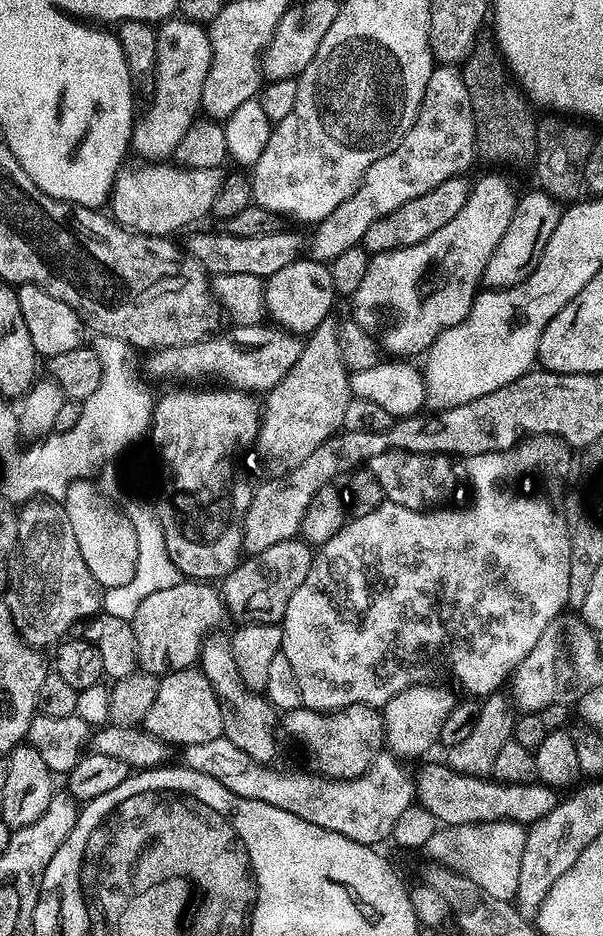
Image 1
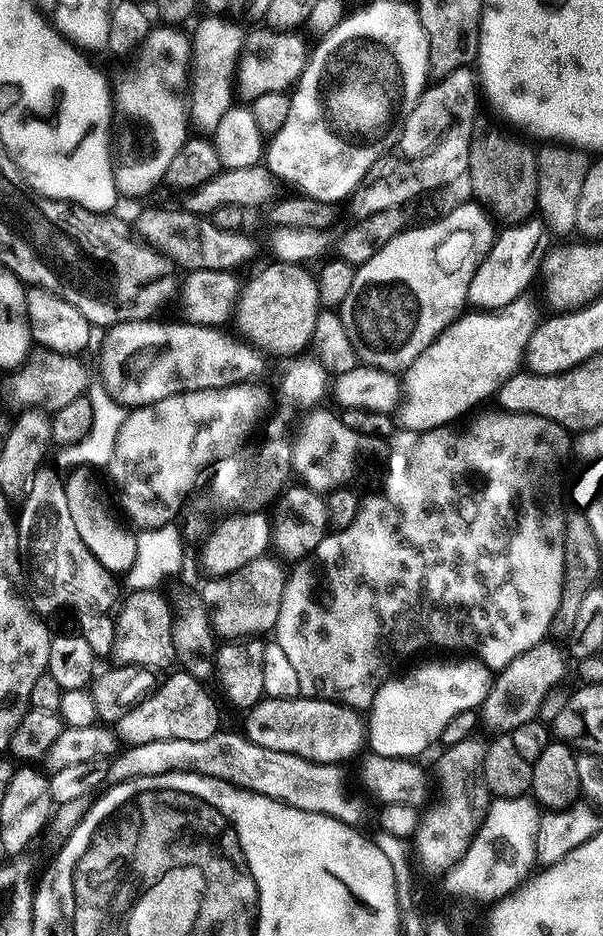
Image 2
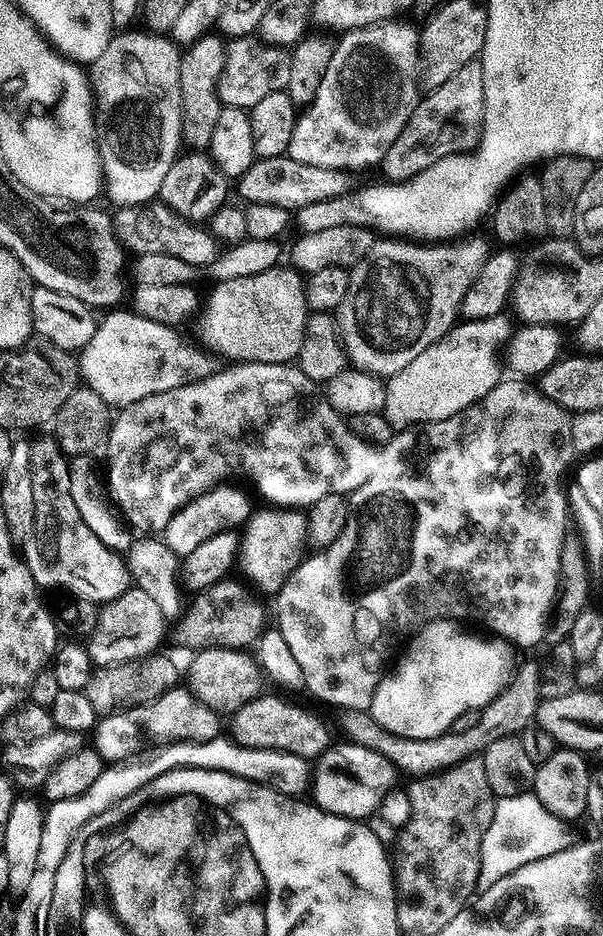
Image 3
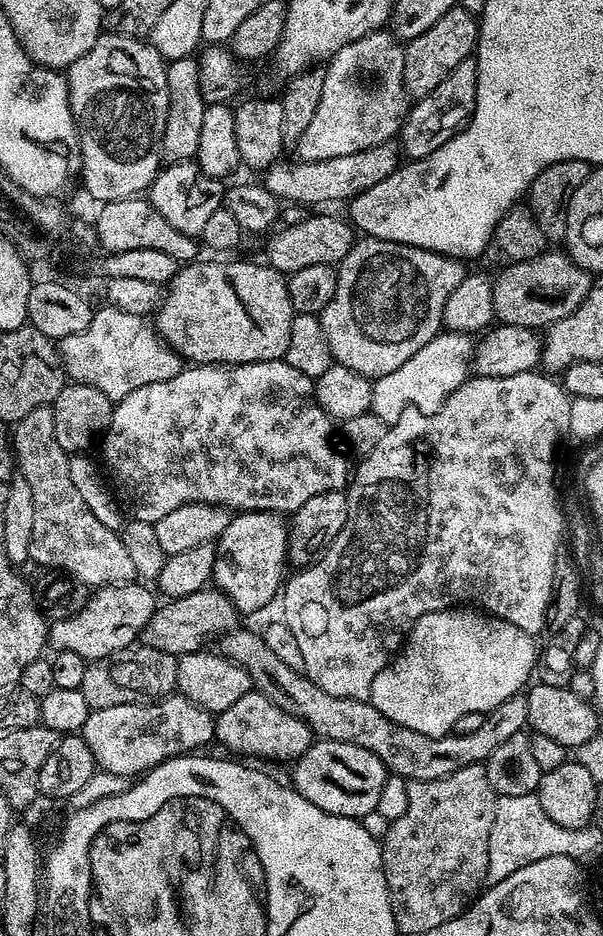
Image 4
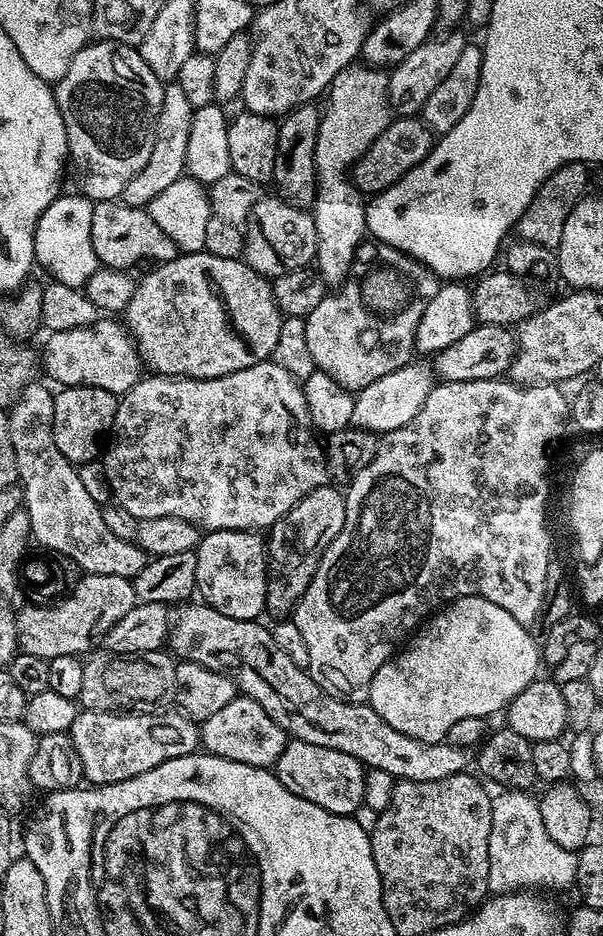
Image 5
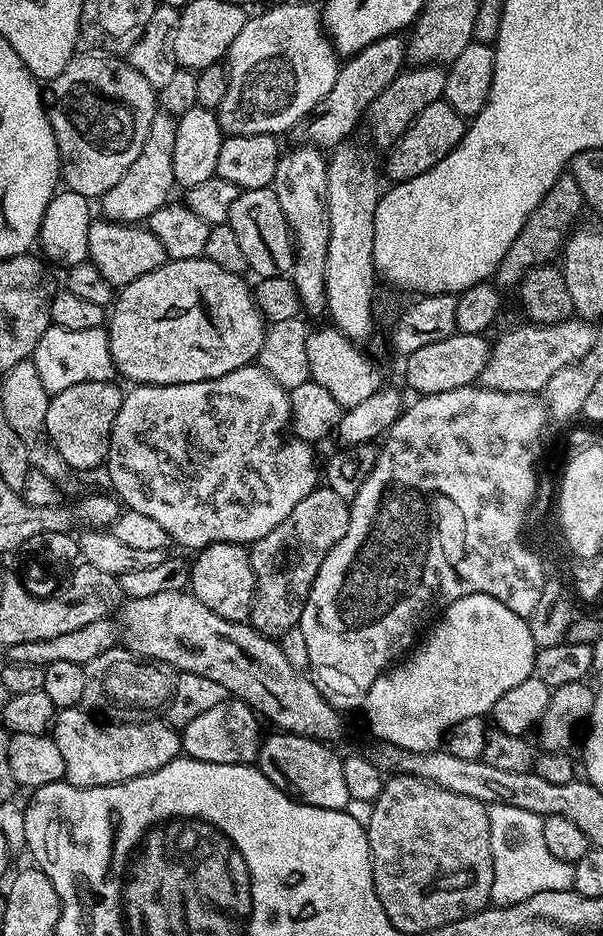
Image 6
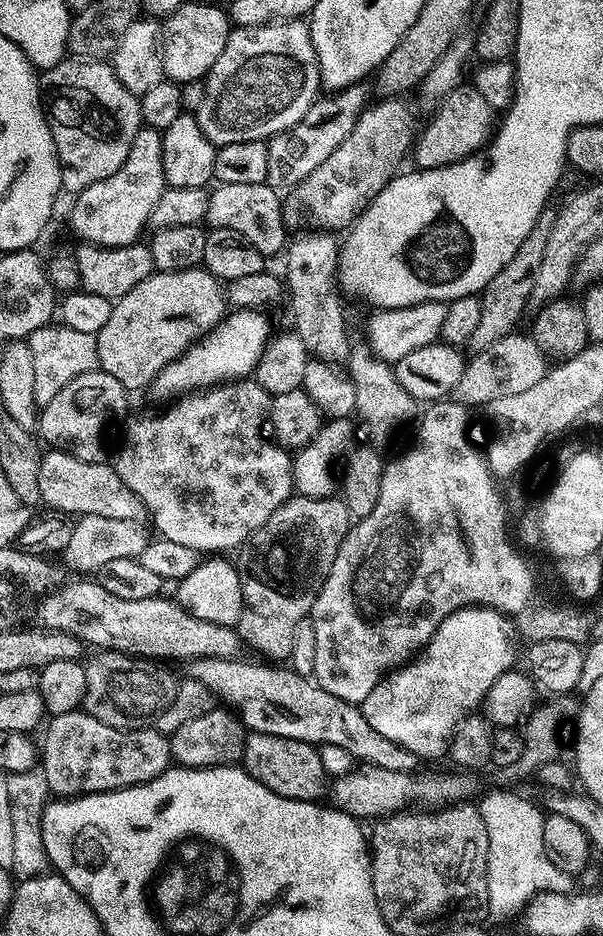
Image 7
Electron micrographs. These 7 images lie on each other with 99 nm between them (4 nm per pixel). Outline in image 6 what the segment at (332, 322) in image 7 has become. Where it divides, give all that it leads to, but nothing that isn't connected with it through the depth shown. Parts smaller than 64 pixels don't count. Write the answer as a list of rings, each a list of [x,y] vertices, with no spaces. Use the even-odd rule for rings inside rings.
[[[302,144],[281,155],[275,171],[272,192],[286,214],[293,235],[295,262],[290,279],[298,290],[301,309],[307,315],[323,315],[327,309],[325,296],[325,266],[329,250],[330,218],[328,210],[327,159],[315,145]]]

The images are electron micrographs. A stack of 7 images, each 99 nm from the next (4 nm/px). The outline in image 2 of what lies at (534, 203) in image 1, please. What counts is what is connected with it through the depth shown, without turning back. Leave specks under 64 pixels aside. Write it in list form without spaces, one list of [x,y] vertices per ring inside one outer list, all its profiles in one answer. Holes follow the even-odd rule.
[[[527,218],[519,224],[505,227],[497,235],[482,266],[474,270],[474,278],[470,281],[468,304],[476,310],[495,310],[514,302],[514,298],[525,295],[529,291],[532,279],[535,276],[537,279],[541,271],[545,255],[550,248],[548,239],[548,226],[540,218]]]

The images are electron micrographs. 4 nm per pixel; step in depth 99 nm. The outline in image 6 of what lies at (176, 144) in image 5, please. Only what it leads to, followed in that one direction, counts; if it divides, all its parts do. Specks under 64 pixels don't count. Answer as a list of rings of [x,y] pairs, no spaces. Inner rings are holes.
[[[163,110],[157,111],[154,122],[150,122],[150,134],[146,138],[146,146],[142,146],[142,154],[134,158],[130,170],[106,190],[106,194],[99,197],[98,204],[102,211],[103,219],[116,220],[119,224],[140,224],[147,221],[154,210],[169,203],[168,196],[174,189],[174,134],[176,133],[177,117]]]

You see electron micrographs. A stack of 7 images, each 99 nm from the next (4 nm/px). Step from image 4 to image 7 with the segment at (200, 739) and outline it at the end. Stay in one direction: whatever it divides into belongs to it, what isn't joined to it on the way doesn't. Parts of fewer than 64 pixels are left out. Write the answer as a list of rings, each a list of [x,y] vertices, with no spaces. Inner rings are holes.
[[[77,710],[70,714],[58,714],[51,717],[43,732],[42,775],[44,781],[48,783],[49,793],[56,798],[93,796],[95,792],[113,792],[119,788],[145,784],[168,771],[173,763],[170,739],[155,726],[131,730],[115,728],[106,726],[106,722],[98,722],[98,718],[94,718],[86,711]]]

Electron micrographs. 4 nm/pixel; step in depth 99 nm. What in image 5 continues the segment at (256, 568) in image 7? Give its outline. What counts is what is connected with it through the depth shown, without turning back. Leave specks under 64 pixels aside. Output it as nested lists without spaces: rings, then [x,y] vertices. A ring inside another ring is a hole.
[[[325,486],[314,490],[309,496],[303,496],[291,510],[286,514],[282,514],[282,518],[278,518],[278,522],[272,524],[266,536],[266,543],[268,545],[267,611],[269,613],[273,612],[273,617],[287,617],[295,609],[296,603],[302,598],[302,594],[306,594],[306,590],[326,554],[326,550],[334,542],[334,538],[338,538],[338,534],[346,522],[347,505],[348,501],[345,493],[339,487]]]

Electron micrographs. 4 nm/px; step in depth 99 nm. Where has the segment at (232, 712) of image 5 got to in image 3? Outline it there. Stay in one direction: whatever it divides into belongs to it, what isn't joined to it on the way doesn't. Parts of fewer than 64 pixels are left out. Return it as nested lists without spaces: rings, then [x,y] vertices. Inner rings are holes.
[[[283,695],[256,696],[242,710],[231,713],[232,732],[231,739],[237,744],[247,748],[265,748],[266,750],[278,750],[300,756],[309,762],[315,761],[333,743],[332,732],[328,724],[316,712],[303,708],[300,704],[291,704]]]

